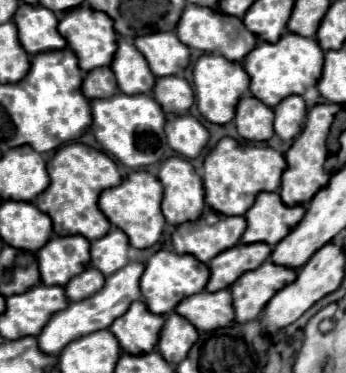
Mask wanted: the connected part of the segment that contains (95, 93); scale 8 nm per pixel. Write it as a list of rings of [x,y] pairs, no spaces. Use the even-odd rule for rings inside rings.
[[[107,66],[87,72],[83,86],[81,86],[81,92],[89,100],[113,96],[113,92],[117,92],[117,82],[113,80],[113,72],[109,72]]]

